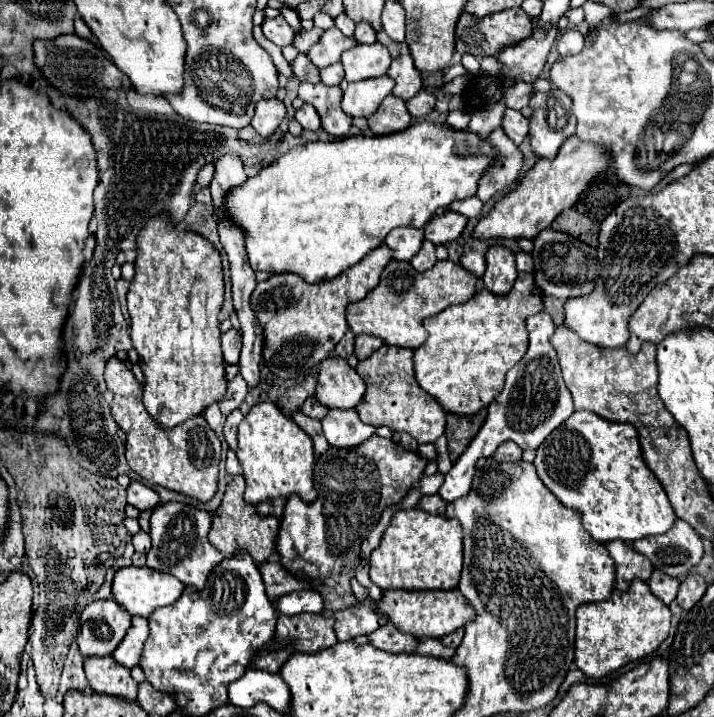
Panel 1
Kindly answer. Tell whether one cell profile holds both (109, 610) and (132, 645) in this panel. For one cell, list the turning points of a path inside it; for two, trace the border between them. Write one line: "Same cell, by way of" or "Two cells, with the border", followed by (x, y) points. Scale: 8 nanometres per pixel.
Two cells, with the border (111, 655), (130, 629), (131, 617)

